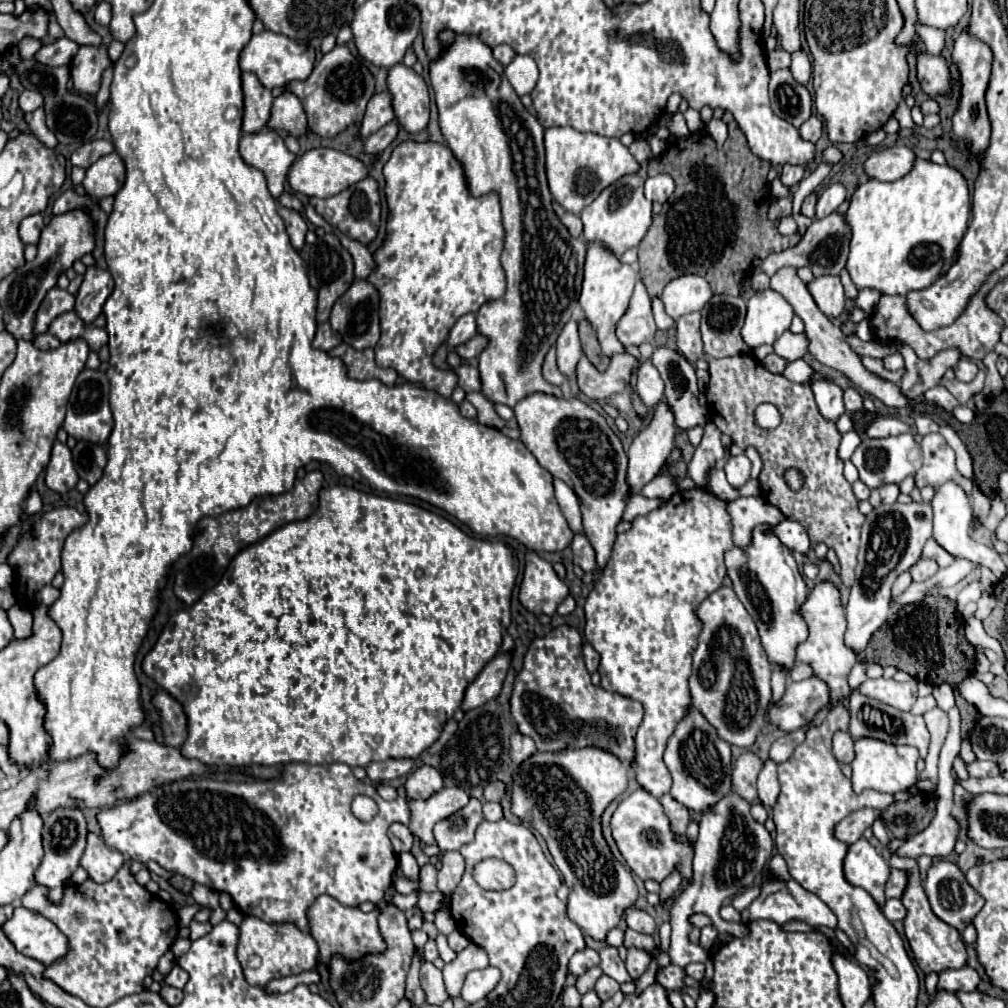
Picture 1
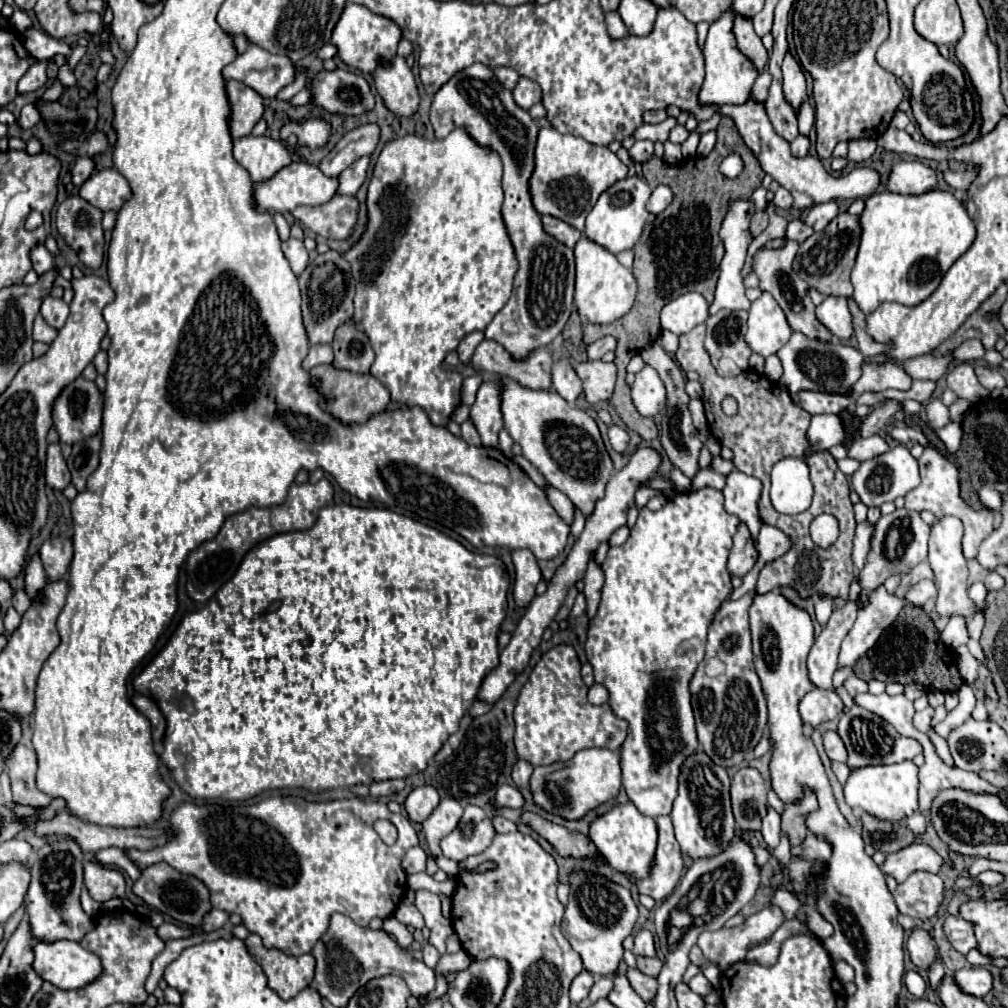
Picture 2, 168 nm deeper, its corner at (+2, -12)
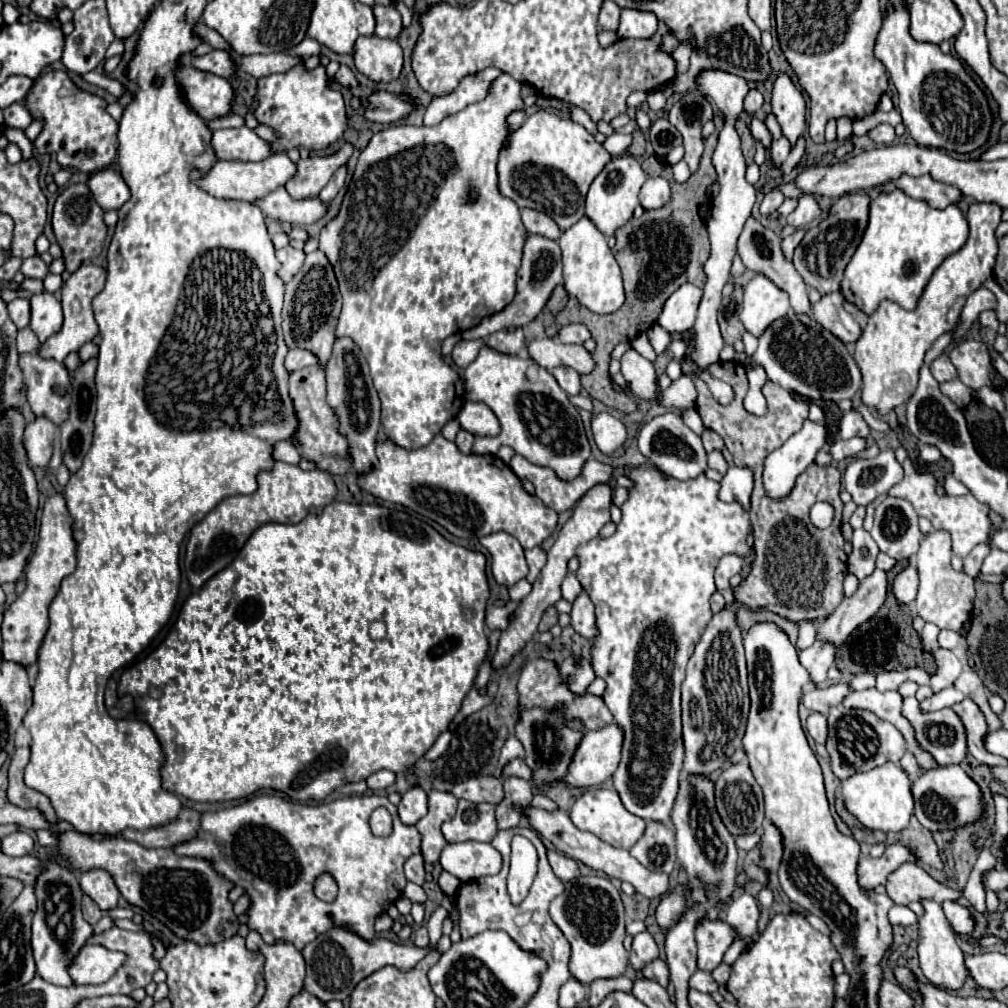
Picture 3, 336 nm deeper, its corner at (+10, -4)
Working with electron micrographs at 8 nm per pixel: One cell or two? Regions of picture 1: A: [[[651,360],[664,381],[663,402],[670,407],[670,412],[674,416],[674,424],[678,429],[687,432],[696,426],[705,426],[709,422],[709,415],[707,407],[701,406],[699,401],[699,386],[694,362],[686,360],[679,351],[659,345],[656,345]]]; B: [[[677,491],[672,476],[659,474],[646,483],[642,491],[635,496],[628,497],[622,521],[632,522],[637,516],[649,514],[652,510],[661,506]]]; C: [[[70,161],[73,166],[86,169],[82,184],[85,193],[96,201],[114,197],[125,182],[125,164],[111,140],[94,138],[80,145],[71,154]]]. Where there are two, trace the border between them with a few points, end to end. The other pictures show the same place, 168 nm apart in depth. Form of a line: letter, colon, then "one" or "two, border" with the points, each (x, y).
A: one
B: two, border (639, 494), (650, 498), (658, 497), (662, 501)
C: two, border (114, 151), (102, 155), (86, 169)

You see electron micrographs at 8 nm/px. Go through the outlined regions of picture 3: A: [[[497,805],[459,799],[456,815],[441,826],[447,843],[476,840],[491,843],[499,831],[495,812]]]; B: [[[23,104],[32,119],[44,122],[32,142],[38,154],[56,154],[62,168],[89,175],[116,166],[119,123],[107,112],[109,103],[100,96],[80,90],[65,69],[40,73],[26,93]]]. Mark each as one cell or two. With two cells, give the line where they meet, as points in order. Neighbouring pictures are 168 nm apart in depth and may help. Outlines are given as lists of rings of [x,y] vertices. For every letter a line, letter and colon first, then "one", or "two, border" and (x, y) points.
A: one
B: one

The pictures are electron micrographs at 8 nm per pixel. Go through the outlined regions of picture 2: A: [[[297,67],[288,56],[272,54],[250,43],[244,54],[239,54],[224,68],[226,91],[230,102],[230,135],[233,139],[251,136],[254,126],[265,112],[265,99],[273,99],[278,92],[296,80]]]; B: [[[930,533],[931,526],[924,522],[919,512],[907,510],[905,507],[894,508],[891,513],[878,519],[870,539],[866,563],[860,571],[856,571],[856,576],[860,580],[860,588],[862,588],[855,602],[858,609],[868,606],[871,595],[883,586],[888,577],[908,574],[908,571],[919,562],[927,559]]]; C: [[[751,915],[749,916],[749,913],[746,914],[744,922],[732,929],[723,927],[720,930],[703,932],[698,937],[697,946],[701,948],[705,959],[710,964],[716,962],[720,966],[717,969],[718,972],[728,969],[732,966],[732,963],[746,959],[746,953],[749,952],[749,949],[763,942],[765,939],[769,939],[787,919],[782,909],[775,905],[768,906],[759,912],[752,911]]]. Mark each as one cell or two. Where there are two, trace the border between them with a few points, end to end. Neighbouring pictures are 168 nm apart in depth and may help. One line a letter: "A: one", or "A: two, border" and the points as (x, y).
A: two, border (227, 80), (243, 81), (255, 89), (264, 99)
B: one
C: one

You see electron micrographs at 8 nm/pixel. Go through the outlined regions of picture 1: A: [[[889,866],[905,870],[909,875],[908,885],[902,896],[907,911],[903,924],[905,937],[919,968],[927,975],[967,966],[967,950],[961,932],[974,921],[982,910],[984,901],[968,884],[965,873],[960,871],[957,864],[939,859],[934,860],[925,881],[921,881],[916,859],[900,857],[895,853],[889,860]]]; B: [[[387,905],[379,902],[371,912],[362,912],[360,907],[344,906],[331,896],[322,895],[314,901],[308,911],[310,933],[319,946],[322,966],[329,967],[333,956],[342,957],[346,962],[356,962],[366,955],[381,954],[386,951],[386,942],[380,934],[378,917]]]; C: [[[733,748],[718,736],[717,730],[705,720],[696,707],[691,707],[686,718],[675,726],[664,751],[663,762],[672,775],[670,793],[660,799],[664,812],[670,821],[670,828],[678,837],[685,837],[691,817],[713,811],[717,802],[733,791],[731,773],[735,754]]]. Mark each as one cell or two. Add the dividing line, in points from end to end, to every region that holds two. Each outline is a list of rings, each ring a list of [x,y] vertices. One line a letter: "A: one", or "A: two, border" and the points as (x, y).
A: two, border (923, 881), (922, 889), (931, 909), (960, 933)
B: one
C: two, border (668, 793), (680, 803), (692, 815)

